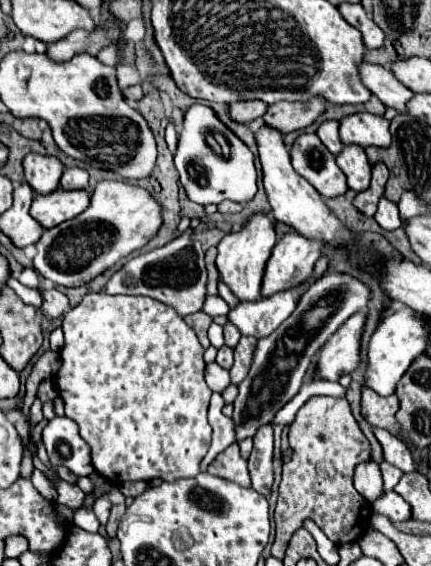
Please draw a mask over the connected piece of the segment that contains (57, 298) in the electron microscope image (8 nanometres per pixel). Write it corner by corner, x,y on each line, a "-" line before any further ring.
56,289
52,291
42,291
42,313
48,315
48,317
58,317
66,307
68,307
68,297

